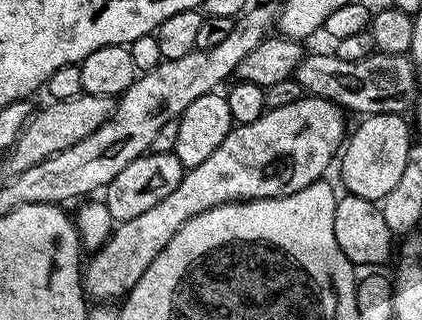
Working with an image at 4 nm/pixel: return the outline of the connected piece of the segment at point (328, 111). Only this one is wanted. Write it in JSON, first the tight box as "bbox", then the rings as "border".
{"bbox":[83,96,348,302],"border":[[[303,96],[292,104],[284,104],[284,108],[267,109],[251,125],[235,125],[212,156],[183,175],[175,192],[143,215],[119,223],[111,231],[108,241],[90,256],[83,269],[83,289],[87,295],[98,302],[125,297],[180,227],[212,207],[238,201],[286,198],[321,181],[323,173],[343,149],[348,134],[342,116],[343,111],[336,103]]]}

